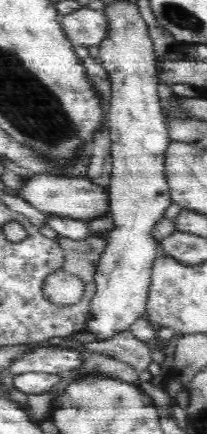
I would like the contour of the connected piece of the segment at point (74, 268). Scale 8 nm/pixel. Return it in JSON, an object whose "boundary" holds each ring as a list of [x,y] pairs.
{"boundary":[[[105,234],[101,237],[87,235],[77,240],[58,235],[56,241],[64,254],[61,270],[69,275],[78,276],[85,283],[93,282],[95,268],[107,244]]]}

